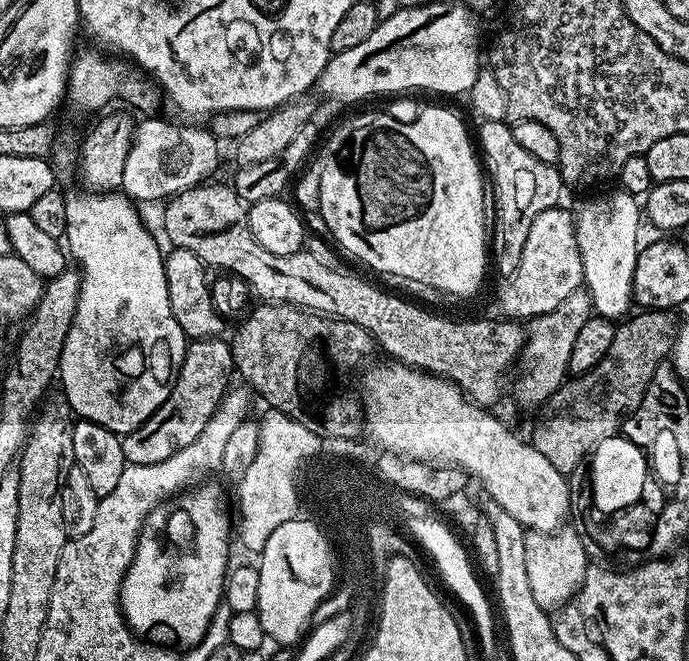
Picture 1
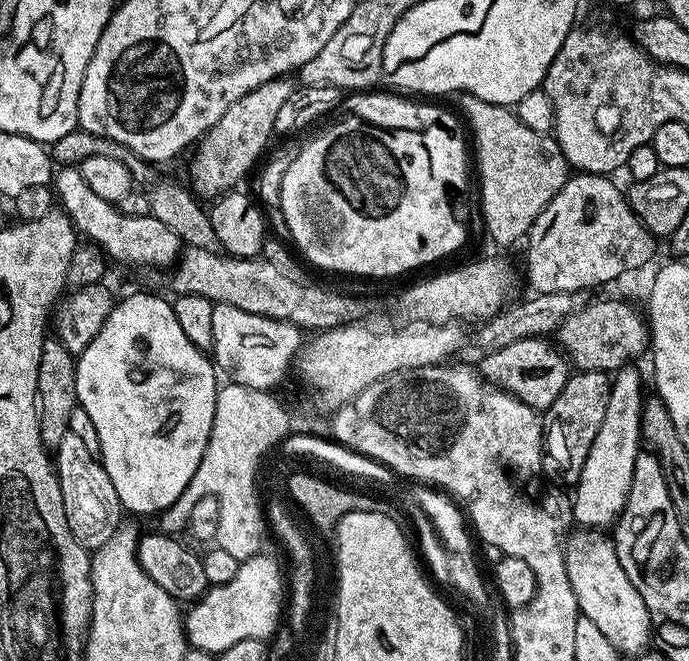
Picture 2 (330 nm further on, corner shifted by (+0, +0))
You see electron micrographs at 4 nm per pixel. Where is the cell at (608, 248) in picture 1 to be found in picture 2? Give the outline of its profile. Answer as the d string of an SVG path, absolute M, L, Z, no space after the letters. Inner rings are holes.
M636 366L618 369L612 376L610 402L606 405L606 418L602 418L602 430L598 430L598 438L594 438L594 446L590 446L590 454L586 456L586 466L582 466L580 481L574 485L572 518L577 525L588 530L604 530L607 524L612 526L619 521L620 511L626 506L632 489L634 462L642 451L640 423L645 399L644 380Z

